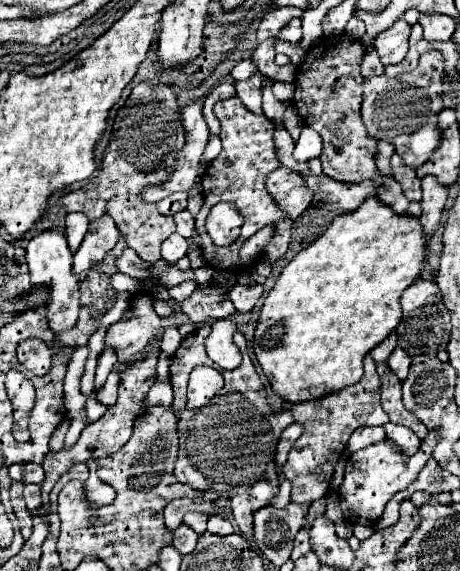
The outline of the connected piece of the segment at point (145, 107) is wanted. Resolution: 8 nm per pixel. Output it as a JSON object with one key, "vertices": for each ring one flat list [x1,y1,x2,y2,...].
{"vertices":[[141,81,137,87,133,87,129,99,137,101,129,101,133,105,125,105,117,111,117,127,101,159,101,181,87,183,83,189,65,193,61,197,61,205,67,213,81,211,91,221,103,215,113,217,127,245,137,251,141,261,151,263,161,259,159,247,165,237,175,233,175,223,171,215,161,215,155,203,143,201,141,191,151,185,163,185,171,177,175,159,185,147,185,127,175,89,171,85,153,85,151,81]]}

